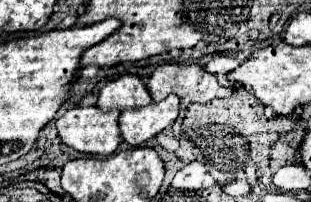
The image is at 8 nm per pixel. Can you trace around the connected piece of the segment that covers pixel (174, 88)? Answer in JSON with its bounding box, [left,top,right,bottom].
[146,63,234,103]

